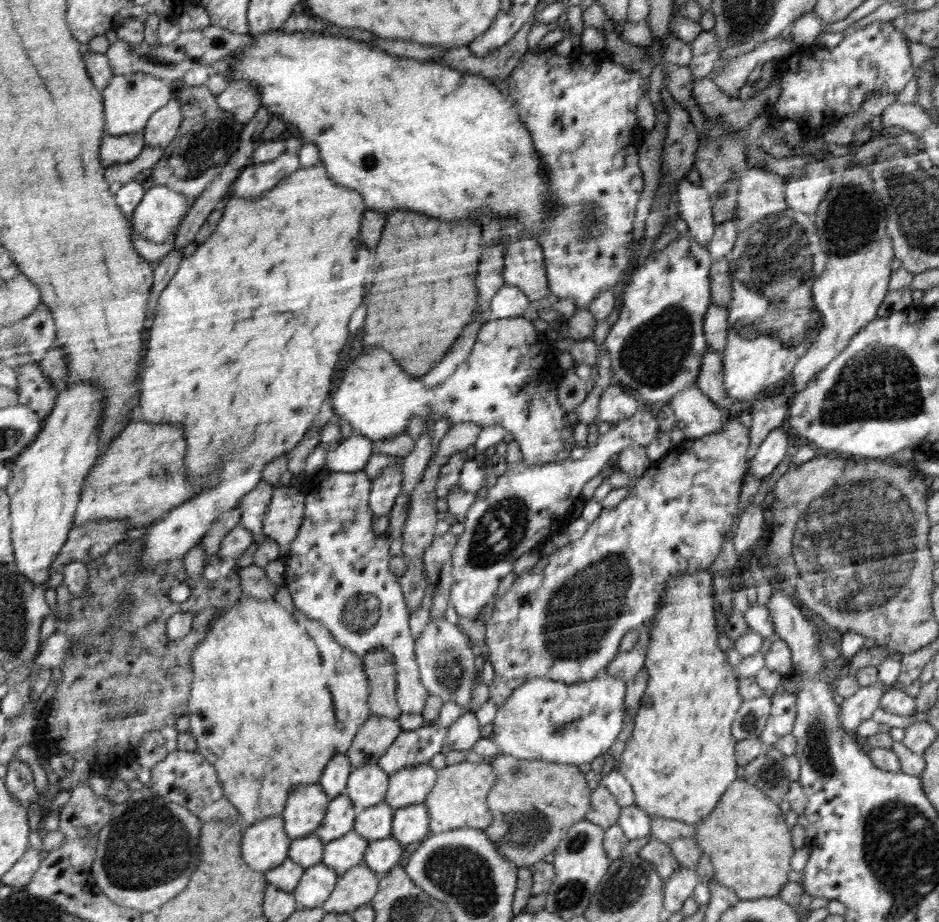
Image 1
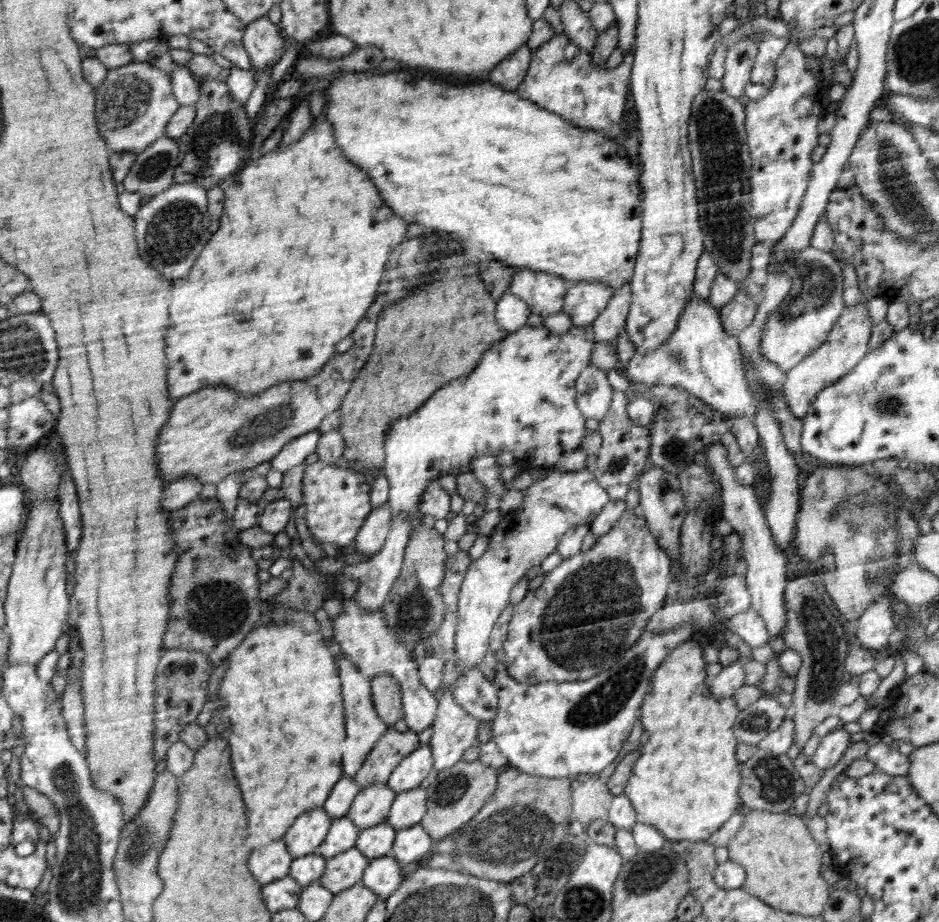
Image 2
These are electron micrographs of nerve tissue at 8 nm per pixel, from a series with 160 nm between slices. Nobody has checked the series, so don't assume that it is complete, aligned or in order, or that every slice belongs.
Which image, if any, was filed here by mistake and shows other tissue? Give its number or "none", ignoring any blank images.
none

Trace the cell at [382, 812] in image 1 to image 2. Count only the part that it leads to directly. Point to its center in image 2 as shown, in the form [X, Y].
[376, 842]

